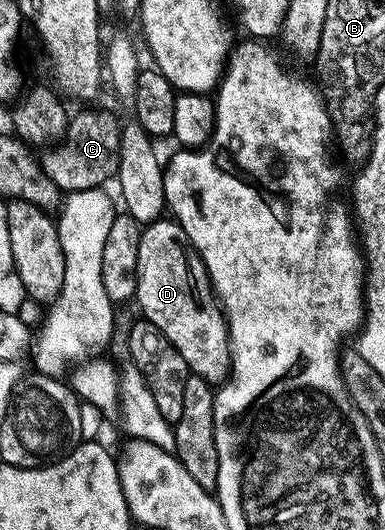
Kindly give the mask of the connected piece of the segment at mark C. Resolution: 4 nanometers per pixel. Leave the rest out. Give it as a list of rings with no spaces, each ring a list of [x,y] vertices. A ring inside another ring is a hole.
[[[86,106],[83,112],[74,112],[66,127],[66,138],[61,144],[51,147],[41,157],[42,168],[54,180],[63,193],[69,194],[101,188],[118,170],[118,152],[122,148],[122,128],[110,112],[102,108]],[[46,156],[46,157],[44,157]]]

